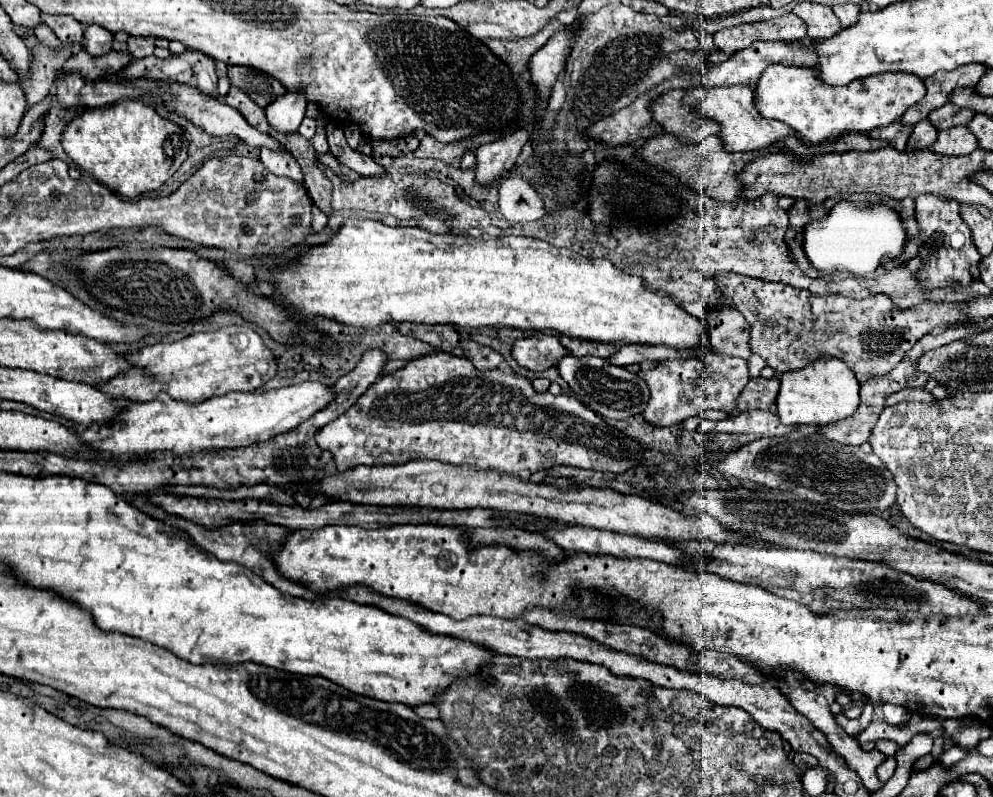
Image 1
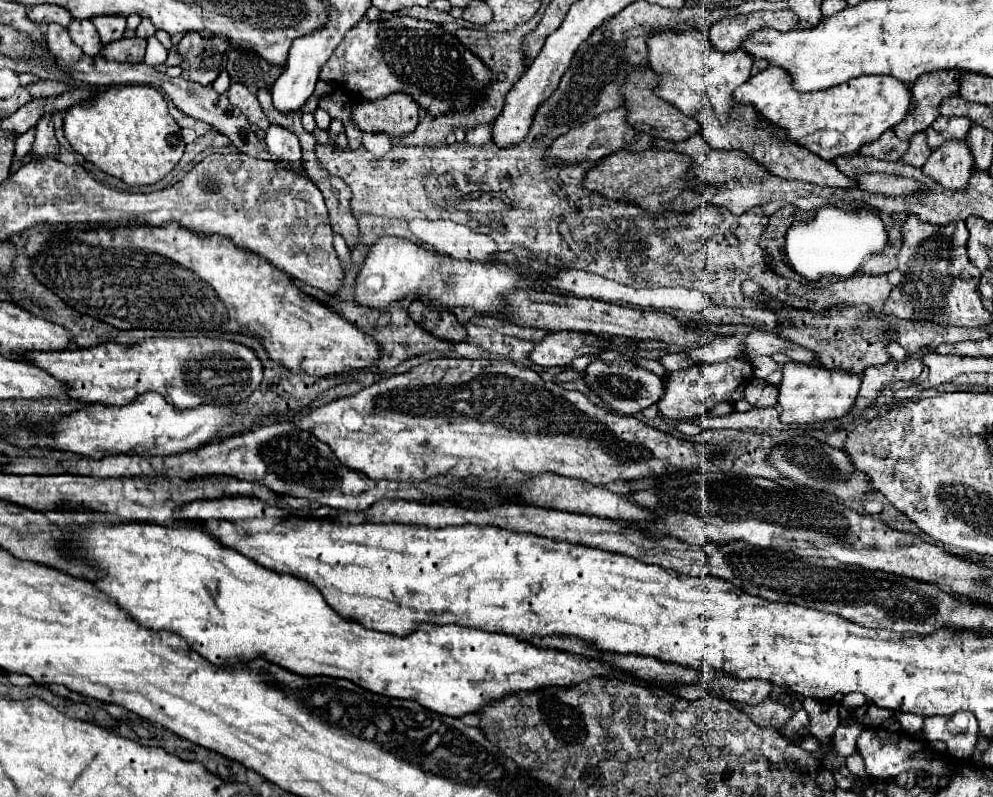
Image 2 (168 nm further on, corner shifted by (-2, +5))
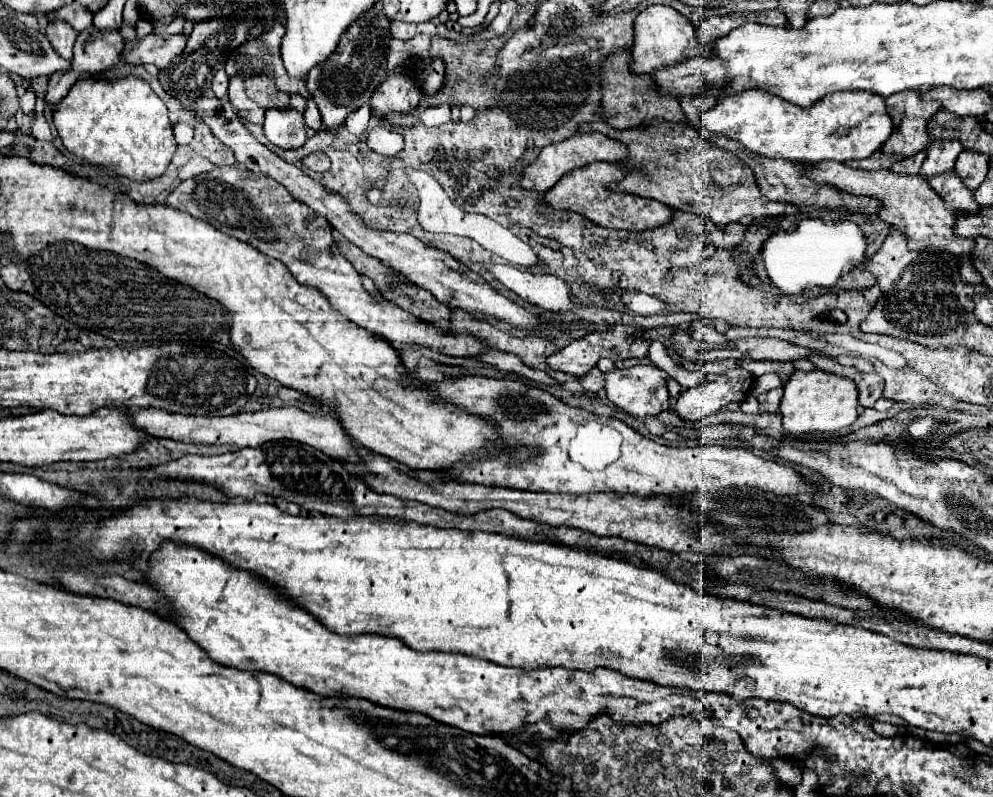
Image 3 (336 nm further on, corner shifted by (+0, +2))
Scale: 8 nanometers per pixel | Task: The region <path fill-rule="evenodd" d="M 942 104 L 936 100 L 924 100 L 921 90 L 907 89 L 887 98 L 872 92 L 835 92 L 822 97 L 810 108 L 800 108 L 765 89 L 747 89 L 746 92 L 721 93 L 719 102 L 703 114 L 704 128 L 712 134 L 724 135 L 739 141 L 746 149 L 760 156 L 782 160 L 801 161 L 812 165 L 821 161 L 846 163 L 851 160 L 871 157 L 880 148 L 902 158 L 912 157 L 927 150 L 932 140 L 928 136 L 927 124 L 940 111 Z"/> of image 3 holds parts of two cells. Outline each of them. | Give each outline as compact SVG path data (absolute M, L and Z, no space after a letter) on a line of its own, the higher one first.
M747 89L746 92L721 93L719 102L703 114L704 128L712 134L724 135L739 141L746 149L760 156L782 160L801 161L812 165L821 161L846 163L871 157L892 133L892 118L888 116L886 98L872 92L835 92L822 97L810 108L800 108L765 89Z
M907 89L886 98L888 116L892 118L892 133L881 147L884 153L902 158L912 157L919 151L927 150L932 140L928 136L927 124L930 118L940 111L942 104L936 100L924 100L921 90Z

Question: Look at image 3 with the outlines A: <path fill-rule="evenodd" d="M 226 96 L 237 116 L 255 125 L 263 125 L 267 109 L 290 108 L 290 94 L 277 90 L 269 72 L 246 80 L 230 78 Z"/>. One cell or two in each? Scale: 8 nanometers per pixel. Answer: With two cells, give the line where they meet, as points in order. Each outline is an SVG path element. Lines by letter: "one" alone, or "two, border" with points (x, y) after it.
A: two, border (244, 80), (243, 85), (246, 93), (262, 108), (266, 109)

